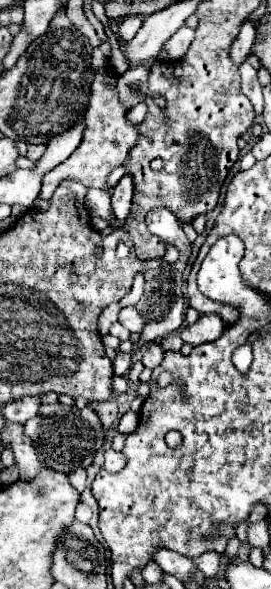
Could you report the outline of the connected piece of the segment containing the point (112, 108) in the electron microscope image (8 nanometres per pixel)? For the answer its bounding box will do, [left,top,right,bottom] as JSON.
[39,66,137,200]

